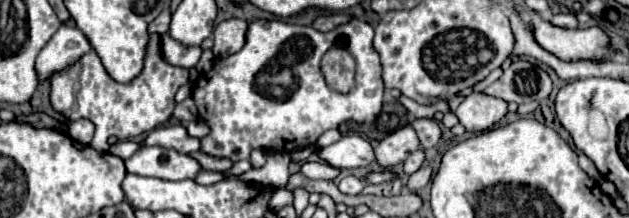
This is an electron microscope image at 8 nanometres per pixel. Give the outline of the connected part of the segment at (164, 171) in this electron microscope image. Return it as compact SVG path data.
M142 144L140 150L126 160L126 170L138 176L156 176L162 180L186 180L196 178L202 166L192 156L174 152L172 148Z

